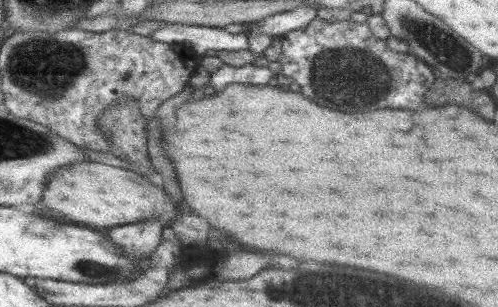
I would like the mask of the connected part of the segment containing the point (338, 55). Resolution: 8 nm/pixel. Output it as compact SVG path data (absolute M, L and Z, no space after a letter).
M317 18L308 27L303 29L296 29L290 34L283 37L283 54L279 61L283 68L281 73L291 77L298 85L302 85L302 91L306 93L306 97L312 97L314 101L318 101L320 105L324 107L332 107L332 109L344 109L348 113L354 113L354 111L376 111L376 109L382 109L382 107L394 107L394 109L420 109L420 107L426 107L424 99L426 99L426 93L430 91L430 87L437 83L438 73L428 63L422 61L418 56L409 53L396 52L386 47L386 40L378 39L374 35L374 31L369 27L367 22L354 22L348 21L326 21L326 19Z

